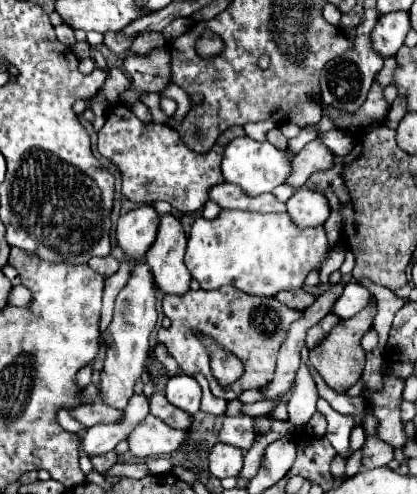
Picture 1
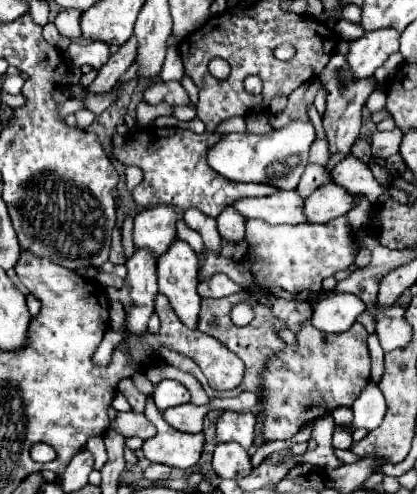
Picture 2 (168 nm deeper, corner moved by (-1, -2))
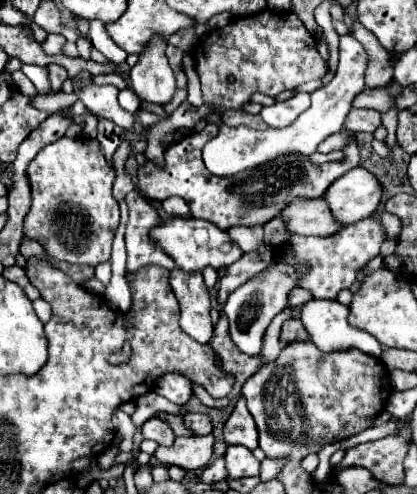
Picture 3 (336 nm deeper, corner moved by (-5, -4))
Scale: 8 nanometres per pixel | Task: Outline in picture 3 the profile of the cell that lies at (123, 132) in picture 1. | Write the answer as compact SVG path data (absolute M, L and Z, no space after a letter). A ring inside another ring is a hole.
M208 124L202 132L188 134L182 140L174 142L166 148L164 158L166 166L158 168L152 162L146 162L138 170L138 190L142 186L142 196L148 200L166 200L168 196L180 196L186 200L192 218L208 220L222 230L230 230L232 226L256 226L266 224L272 218L280 216L280 210L294 202L296 198L320 198L334 180L338 180L344 172L352 170L352 166L360 164L360 152L356 140L344 150L346 160L334 164L320 164L318 168L300 168L300 156L288 154L288 158L276 158L276 162L268 162L260 168L252 168L240 172L232 178L220 178L208 174L202 162L202 148L208 140L218 134L216 124Z

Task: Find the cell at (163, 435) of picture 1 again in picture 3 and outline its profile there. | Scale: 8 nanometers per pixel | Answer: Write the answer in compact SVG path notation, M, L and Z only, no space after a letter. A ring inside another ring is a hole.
M213 434L176 437L172 448L158 448L154 458L164 466L180 466L184 470L206 468L212 458Z

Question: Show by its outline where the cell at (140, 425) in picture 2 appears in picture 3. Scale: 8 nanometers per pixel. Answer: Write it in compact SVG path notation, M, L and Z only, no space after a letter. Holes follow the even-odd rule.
M150 418L148 422L144 422L142 424L142 434L144 434L144 438L156 440L160 446L172 446L172 442L176 440L168 422L164 422L160 418Z

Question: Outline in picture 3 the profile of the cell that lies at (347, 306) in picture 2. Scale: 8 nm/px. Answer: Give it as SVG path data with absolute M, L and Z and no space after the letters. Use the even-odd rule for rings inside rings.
M310 300L302 306L300 312L300 322L304 324L310 340L322 350L322 352L340 352L340 350L350 350L350 348L358 348L364 354L372 354L374 358L380 358L382 354L382 344L370 336L368 332L356 330L348 324L348 306L342 306L336 300Z

